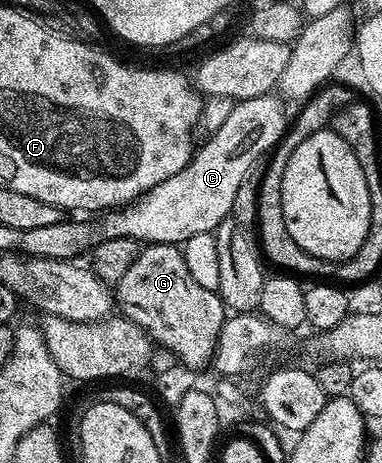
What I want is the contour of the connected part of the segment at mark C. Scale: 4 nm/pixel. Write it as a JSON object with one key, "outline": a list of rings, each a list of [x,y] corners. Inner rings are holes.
{"outline":[[[276,94],[235,101],[230,110],[230,118],[226,118],[226,122],[222,122],[222,126],[218,126],[218,130],[207,137],[208,141],[201,148],[199,145],[195,149],[188,165],[178,170],[178,174],[166,178],[166,182],[154,186],[143,196],[120,209],[109,211],[103,217],[105,218],[103,239],[132,239],[143,242],[145,245],[175,244],[180,246],[185,240],[194,238],[194,234],[215,233],[220,223],[232,215],[234,194],[238,194],[238,185],[242,183],[246,170],[250,170],[250,162],[271,153],[276,143],[284,137],[284,130],[288,127],[290,120],[287,115],[284,117],[283,106],[285,107],[281,97]]]}

